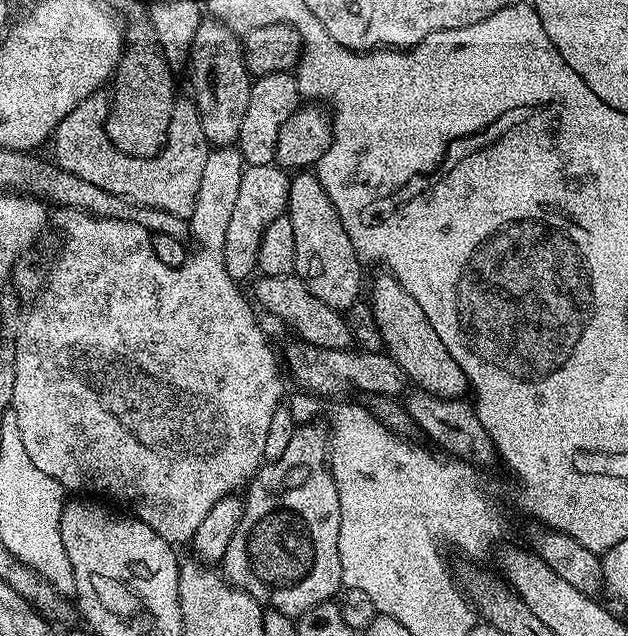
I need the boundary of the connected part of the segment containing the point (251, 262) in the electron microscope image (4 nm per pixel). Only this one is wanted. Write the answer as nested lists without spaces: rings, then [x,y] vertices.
[[[275,163],[245,167],[242,182],[238,182],[238,198],[234,210],[226,214],[226,246],[224,247],[224,268],[230,278],[244,282],[251,272],[257,271],[258,246],[262,246],[262,234],[274,218],[285,215],[290,194],[290,176]]]

